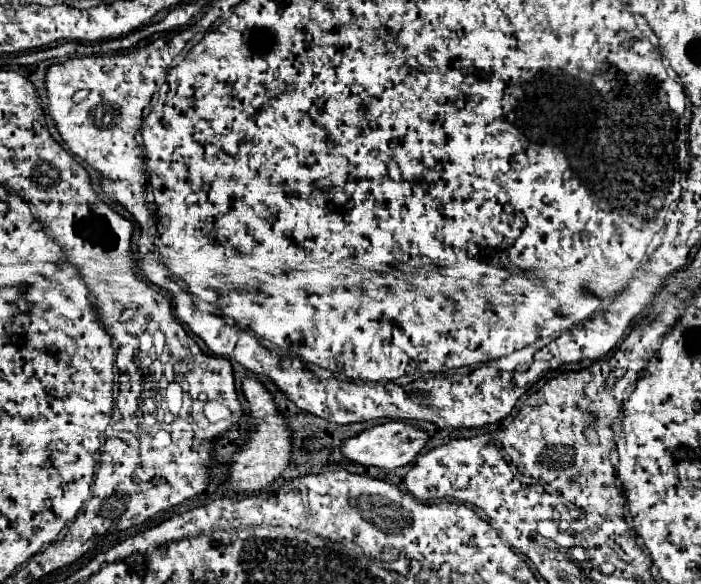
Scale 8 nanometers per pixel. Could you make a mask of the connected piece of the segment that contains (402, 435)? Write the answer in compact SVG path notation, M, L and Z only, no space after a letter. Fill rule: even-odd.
M386 422L386 424L378 424L372 428L366 428L364 432L360 432L354 438L348 438L342 446L340 452L344 454L346 460L354 462L354 464L362 464L362 466L378 466L384 470L392 470L392 468L400 468L410 464L418 452L424 448L428 440L428 434L412 424L406 422Z

